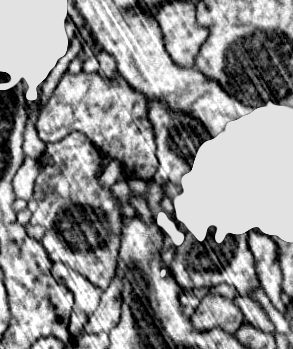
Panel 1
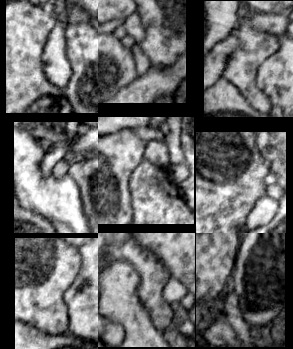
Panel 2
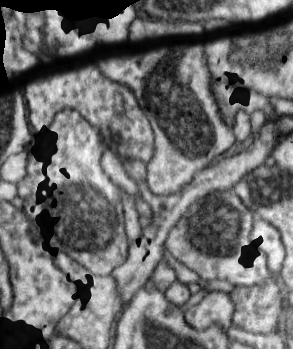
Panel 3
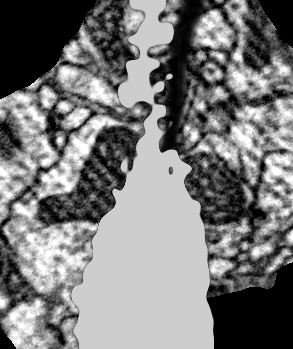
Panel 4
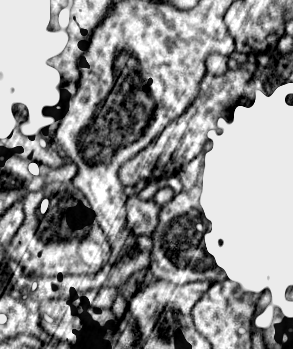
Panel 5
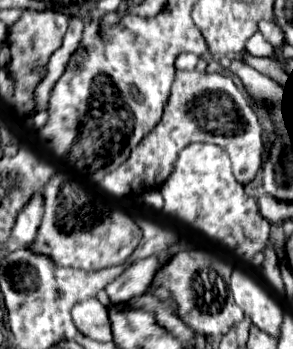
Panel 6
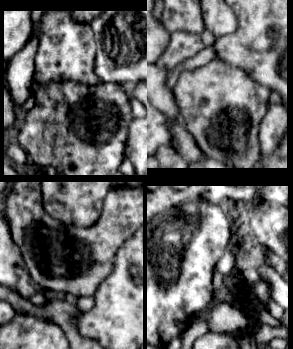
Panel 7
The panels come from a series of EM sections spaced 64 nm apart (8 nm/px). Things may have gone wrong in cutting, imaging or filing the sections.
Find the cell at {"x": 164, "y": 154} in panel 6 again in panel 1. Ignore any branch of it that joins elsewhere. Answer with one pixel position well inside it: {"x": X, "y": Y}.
{"x": 115, "y": 117}

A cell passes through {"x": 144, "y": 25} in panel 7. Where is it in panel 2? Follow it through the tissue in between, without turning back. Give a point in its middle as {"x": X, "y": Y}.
{"x": 241, "y": 70}

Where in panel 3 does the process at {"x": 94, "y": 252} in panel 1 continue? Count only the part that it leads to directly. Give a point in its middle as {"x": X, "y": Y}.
{"x": 70, "y": 200}

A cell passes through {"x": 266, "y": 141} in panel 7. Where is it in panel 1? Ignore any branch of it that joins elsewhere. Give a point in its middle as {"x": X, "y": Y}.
{"x": 266, "y": 254}

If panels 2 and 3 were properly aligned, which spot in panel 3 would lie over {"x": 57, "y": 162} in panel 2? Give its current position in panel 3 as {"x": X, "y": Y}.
{"x": 247, "y": 147}

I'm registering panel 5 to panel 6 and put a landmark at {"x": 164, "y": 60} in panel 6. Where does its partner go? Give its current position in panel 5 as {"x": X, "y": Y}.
{"x": 191, "y": 53}

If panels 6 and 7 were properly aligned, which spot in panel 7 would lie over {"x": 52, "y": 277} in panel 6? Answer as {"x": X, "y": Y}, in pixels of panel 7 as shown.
{"x": 257, "y": 59}

